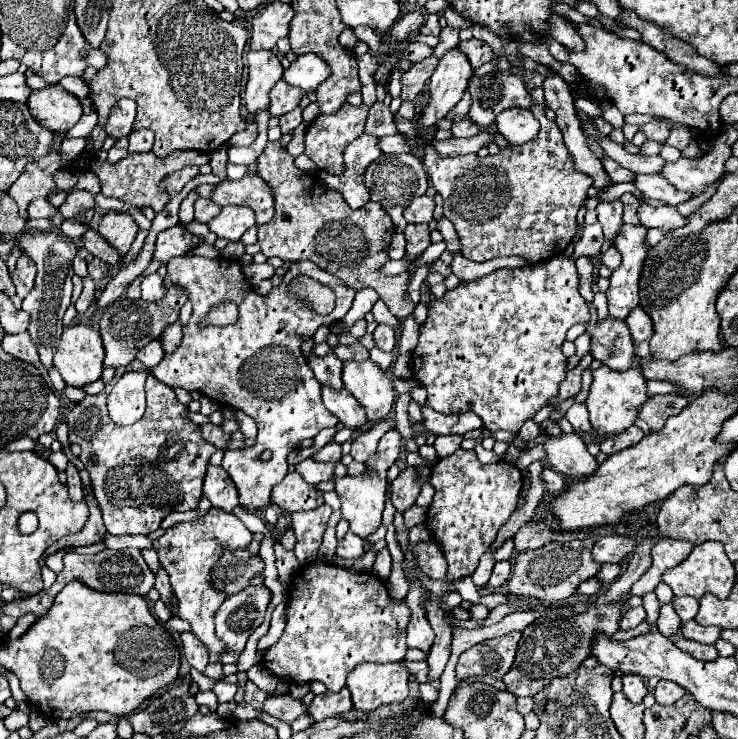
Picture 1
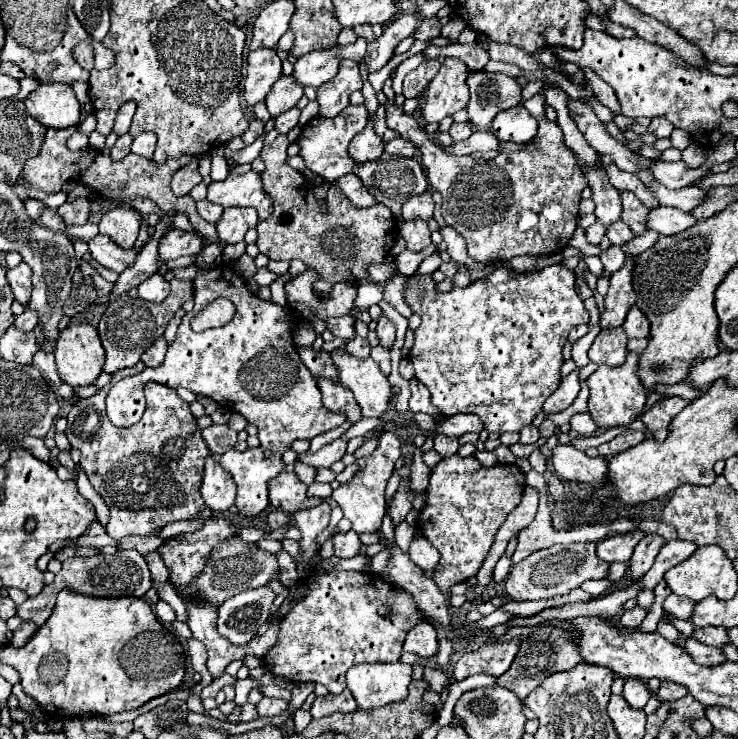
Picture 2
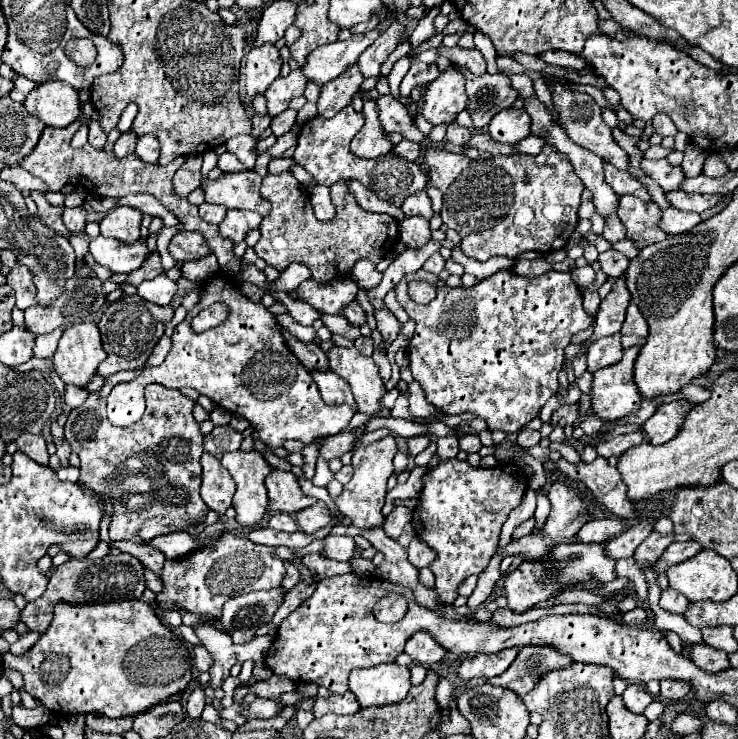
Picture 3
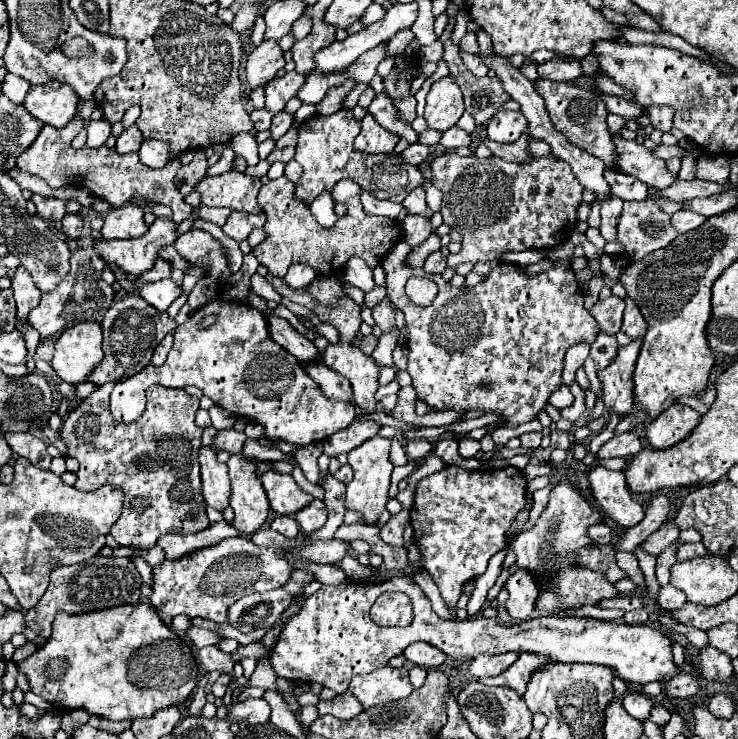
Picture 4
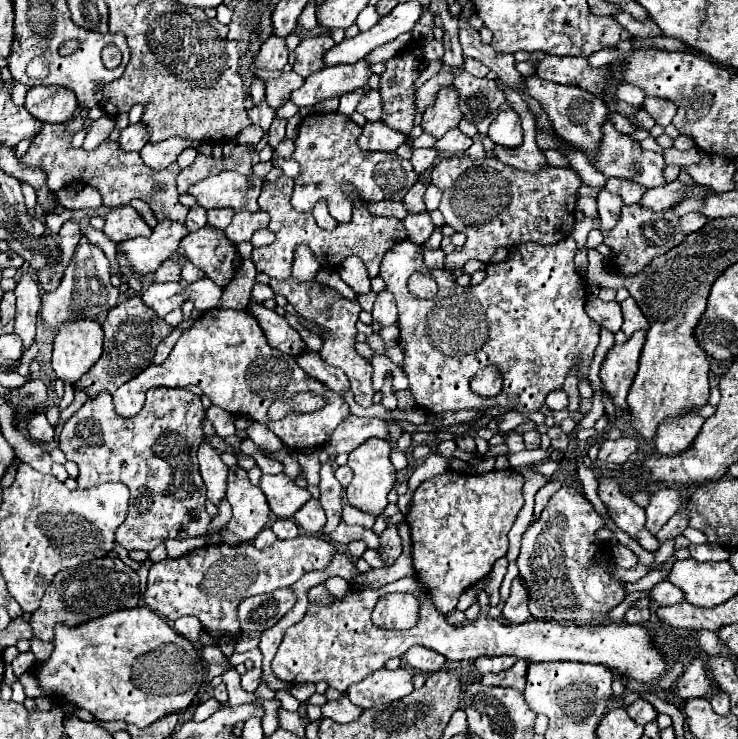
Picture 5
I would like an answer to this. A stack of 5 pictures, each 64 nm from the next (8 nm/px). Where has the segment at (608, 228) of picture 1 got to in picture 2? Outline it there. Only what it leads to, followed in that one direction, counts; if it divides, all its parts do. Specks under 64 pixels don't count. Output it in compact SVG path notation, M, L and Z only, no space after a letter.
M590 168L590 170L582 170L588 178L588 186L592 188L592 200L596 204L596 218L610 228L610 224L614 224L620 218L622 212L622 202L620 202L620 192L616 188L612 188L612 184L608 182L608 176L604 174L602 168Z

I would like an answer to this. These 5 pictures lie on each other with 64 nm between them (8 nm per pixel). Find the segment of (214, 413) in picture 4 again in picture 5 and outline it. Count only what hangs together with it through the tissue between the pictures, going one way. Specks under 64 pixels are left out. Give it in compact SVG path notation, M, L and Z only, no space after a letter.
M210 406L210 408L206 410L206 418L214 424L214 430L216 430L216 434L218 434L220 438L226 438L226 436L230 436L230 434L236 434L236 426L234 426L236 416L228 414L226 410L222 410L222 408L218 408L218 406Z

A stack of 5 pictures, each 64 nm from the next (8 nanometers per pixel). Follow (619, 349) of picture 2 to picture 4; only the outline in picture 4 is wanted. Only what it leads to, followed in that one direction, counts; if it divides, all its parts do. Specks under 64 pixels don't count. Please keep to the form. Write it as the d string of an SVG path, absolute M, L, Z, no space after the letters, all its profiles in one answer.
M598 334L596 342L592 344L592 350L590 350L590 356L586 358L584 362L584 370L586 370L586 376L590 380L590 386L592 390L596 392L596 398L600 396L600 386L594 384L596 380L596 372L606 368L614 358L616 358L616 352L618 352L618 342L614 336L606 336L606 334Z

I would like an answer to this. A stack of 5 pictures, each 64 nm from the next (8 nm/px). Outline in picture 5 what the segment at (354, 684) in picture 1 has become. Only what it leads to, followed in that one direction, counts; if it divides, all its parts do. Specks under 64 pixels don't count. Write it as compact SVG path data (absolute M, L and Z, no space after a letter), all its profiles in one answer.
M406 668L376 670L348 688L348 698L360 708L372 708L400 700L412 692L412 674Z

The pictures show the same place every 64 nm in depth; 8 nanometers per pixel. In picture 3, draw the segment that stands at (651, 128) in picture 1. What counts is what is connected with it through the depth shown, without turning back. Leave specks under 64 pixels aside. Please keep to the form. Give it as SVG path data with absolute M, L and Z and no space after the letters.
M656 114L656 116L652 118L652 128L654 128L654 132L660 134L660 136L674 136L674 134L678 132L668 114Z

